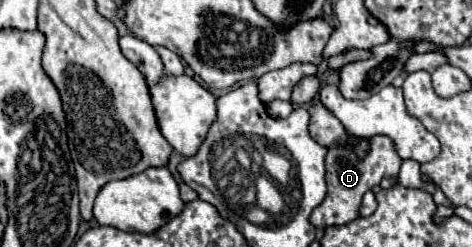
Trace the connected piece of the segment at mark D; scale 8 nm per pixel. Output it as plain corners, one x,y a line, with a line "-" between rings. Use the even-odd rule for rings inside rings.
347,133
345,145
333,145
327,149
325,155
325,179
327,179
327,195
319,207
311,213
311,223
317,227
325,225
345,225
359,217
359,205
361,197
371,189
373,183
379,183
385,177
395,177
399,173
403,159
399,159
395,151
395,143
387,139
387,135
373,135
373,137
355,137
-
365,139
369,143
369,151
365,157
357,157
353,147

